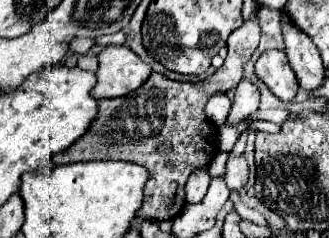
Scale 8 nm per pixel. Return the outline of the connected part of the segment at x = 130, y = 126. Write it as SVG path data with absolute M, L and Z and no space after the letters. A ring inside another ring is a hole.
M253 17L251 21L245 21L235 33L231 33L231 37L227 41L229 55L225 59L225 65L219 67L205 81L197 81L197 83L173 81L173 79L165 77L161 73L153 73L147 79L147 83L141 85L137 91L133 91L133 93L129 93L125 97L99 101L99 117L97 117L97 121L91 125L91 129L75 145L71 145L63 153L53 155L53 163L55 165L65 165L65 163L99 161L99 159L121 159L121 161L139 163L139 165L147 167L147 171L149 171L149 181L145 185L145 197L143 197L143 205L139 209L139 217L141 219L155 219L155 221L177 217L179 211L185 205L185 181L187 181L187 177L195 169L199 169L203 165L209 165L211 159L217 155L217 145L215 145L217 127L205 117L203 107L205 107L207 99L213 93L229 91L229 89L237 87L237 83L241 81L241 67L249 59L249 55L255 51L257 43L259 43L259 25L257 25L257 21Z

